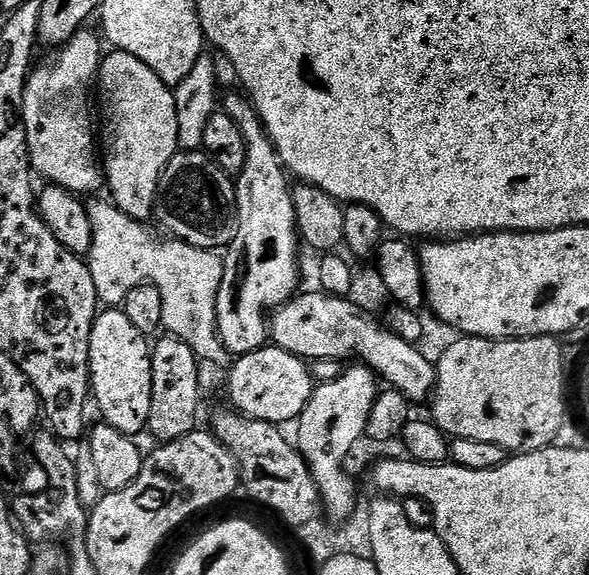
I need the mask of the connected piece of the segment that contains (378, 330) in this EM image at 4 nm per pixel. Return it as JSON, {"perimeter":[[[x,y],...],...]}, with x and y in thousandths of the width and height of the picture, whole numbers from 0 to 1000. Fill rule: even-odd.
{"perimeter":[[[533,503],[516,513],[506,510],[462,543],[457,565],[462,602],[504,617],[520,628],[535,624],[577,624],[618,628],[669,680],[683,680],[696,703],[727,703],[742,673],[742,633],[727,624],[710,598],[679,590],[659,567],[638,562],[593,517],[553,513]]]}

